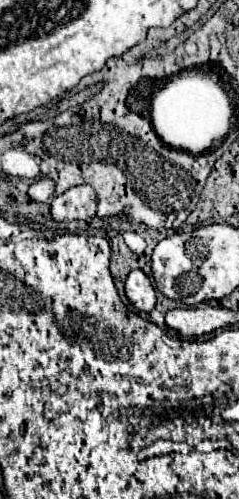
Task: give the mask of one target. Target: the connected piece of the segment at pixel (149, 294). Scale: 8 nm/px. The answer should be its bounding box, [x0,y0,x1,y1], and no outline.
[124,269,156,313]

